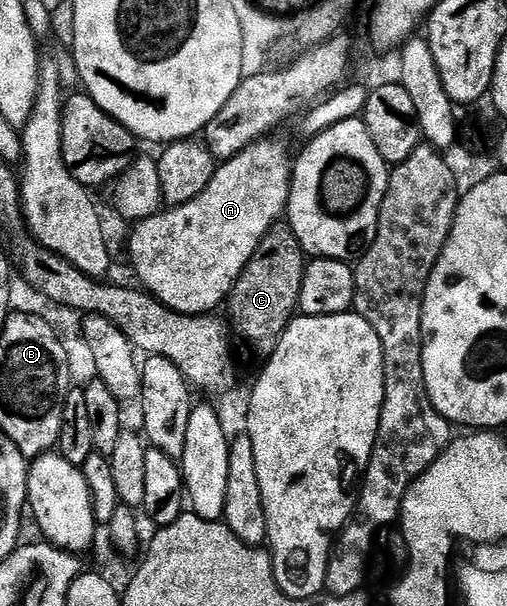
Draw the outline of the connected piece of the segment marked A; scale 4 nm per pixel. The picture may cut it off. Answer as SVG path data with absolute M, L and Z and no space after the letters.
M262 140L254 142L243 152L218 165L213 178L202 194L188 202L174 205L152 218L138 221L132 228L133 239L129 250L141 276L144 289L158 298L164 306L170 306L180 314L208 315L217 305L224 303L233 292L237 277L245 271L246 264L257 253L257 246L274 229L277 217L286 213L289 205L289 191L293 181L292 165L285 162L285 146L281 142Z

